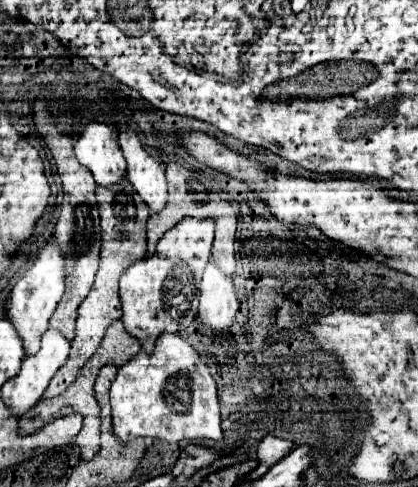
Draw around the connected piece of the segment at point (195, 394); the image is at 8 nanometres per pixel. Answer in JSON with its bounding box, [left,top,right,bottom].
[111,333,223,443]

